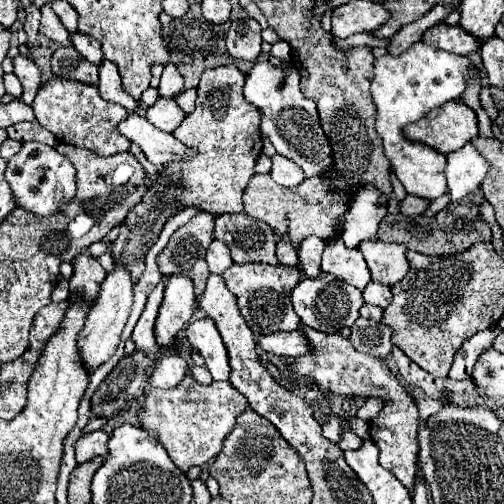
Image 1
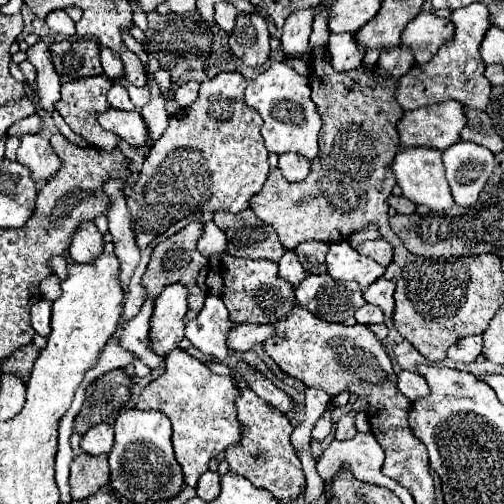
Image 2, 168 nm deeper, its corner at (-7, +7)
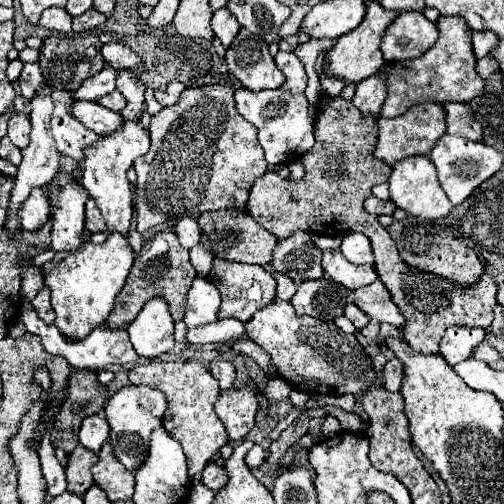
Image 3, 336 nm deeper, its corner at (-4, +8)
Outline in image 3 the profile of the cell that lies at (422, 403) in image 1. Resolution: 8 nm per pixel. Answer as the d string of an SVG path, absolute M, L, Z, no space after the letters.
M392 358L392 360L384 366L382 386L384 386L386 390L390 390L390 392L400 392L402 380L404 380L404 366L400 364L400 360Z

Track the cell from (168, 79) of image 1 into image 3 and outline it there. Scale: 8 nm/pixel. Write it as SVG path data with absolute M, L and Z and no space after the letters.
M128 120L120 132L114 132L112 136L102 136L94 146L86 148L86 158L80 162L80 184L88 190L88 194L96 200L104 222L106 222L106 234L120 232L128 236L130 224L132 224L132 190L130 182L126 178L128 168L132 166L134 158L146 154L150 148L150 134L142 126L140 120Z

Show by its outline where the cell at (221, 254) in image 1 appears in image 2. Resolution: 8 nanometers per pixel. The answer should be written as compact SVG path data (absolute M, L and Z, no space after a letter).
M205 219L203 221L203 233L197 241L197 249L203 253L203 255L219 255L219 253L225 253L225 247L227 247L227 239L225 239L225 233L211 221L211 219Z

